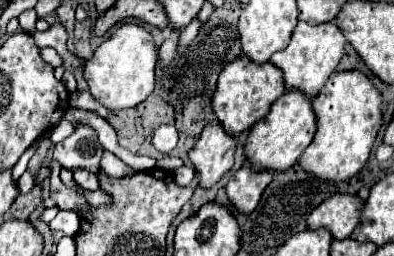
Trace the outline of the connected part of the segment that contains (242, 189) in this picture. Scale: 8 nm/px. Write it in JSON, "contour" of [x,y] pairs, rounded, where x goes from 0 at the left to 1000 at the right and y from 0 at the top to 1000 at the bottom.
{"contour":[[[622,629],[617,652],[591,676],[591,699],[581,699],[571,746],[586,777],[586,793],[607,824],[637,832],[652,809],[668,738],[688,715],[688,691],[693,691],[693,676],[683,660],[647,668],[637,652],[637,637]]]}

